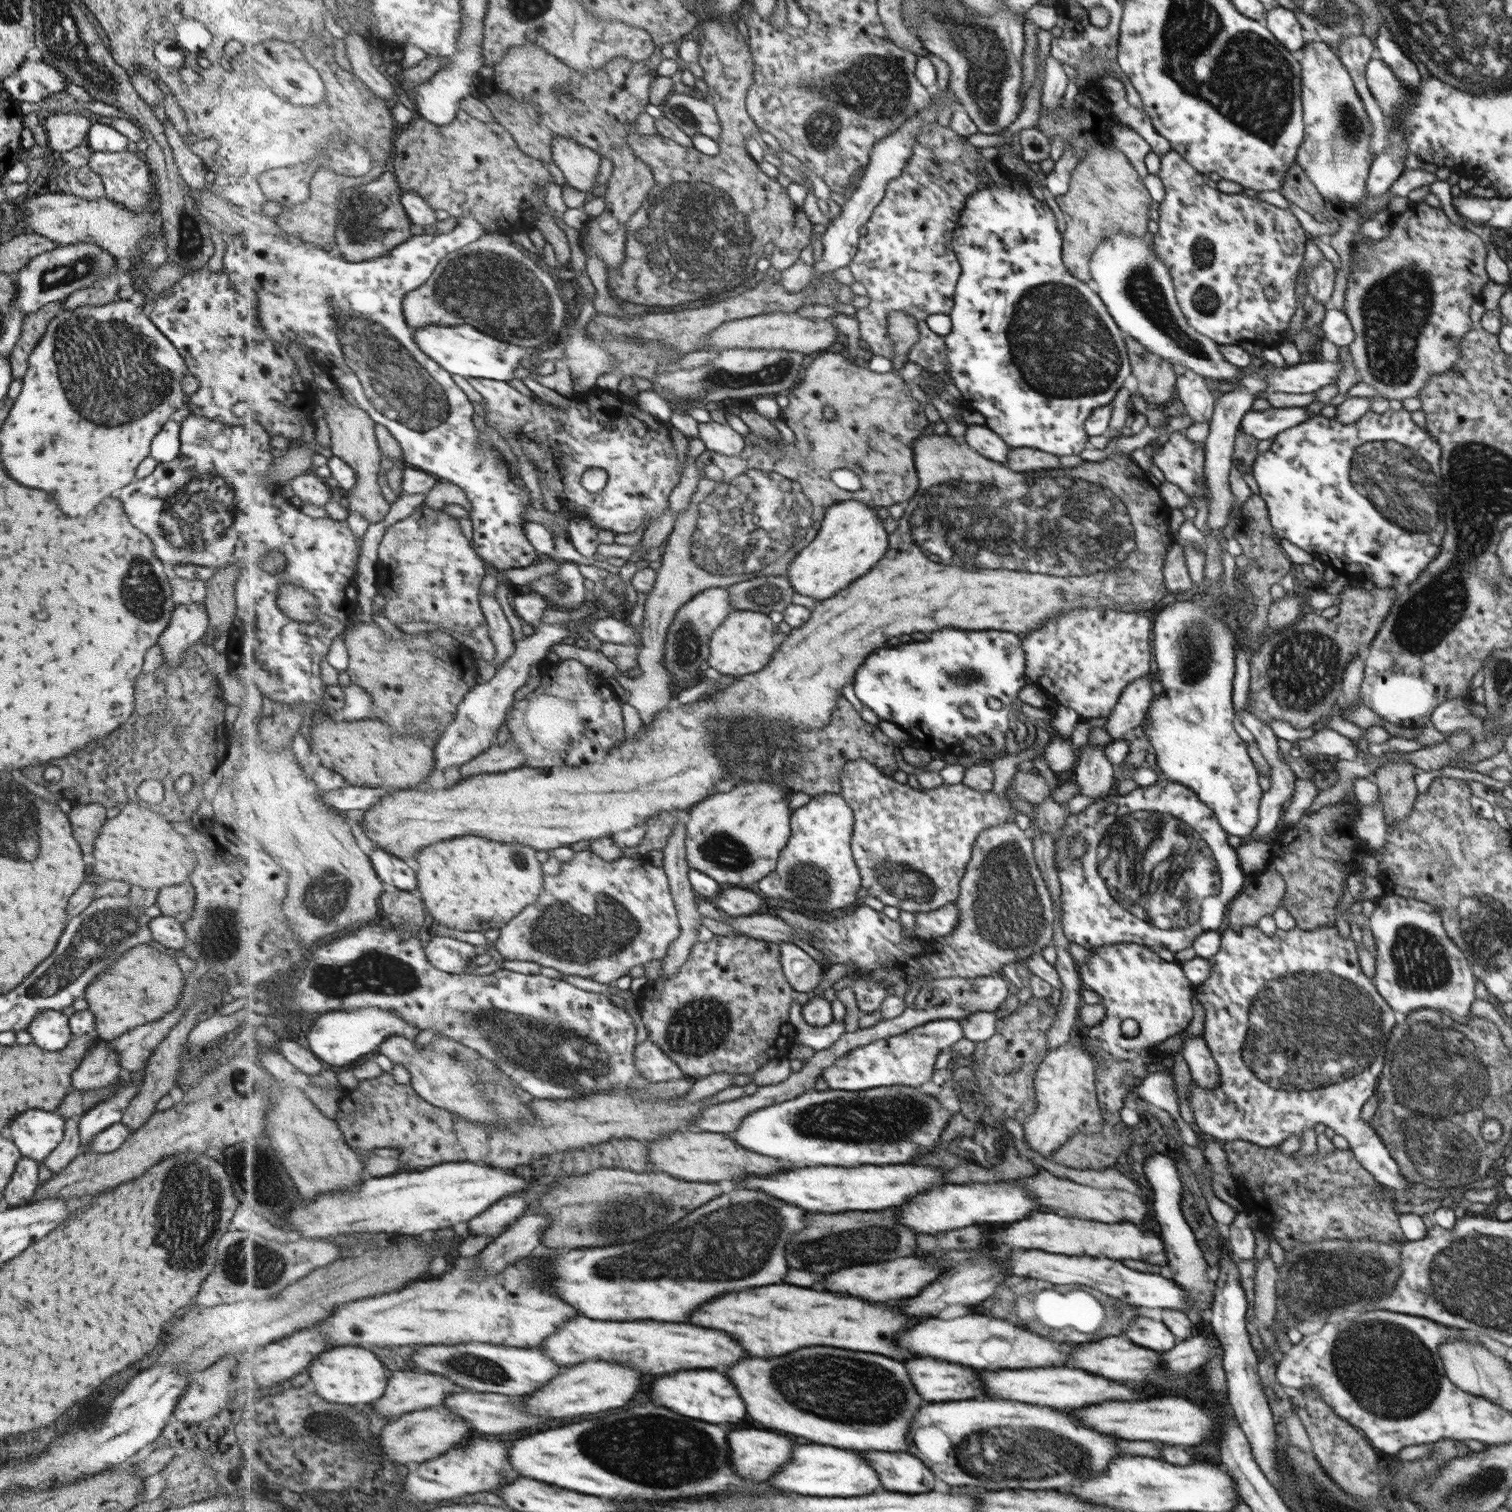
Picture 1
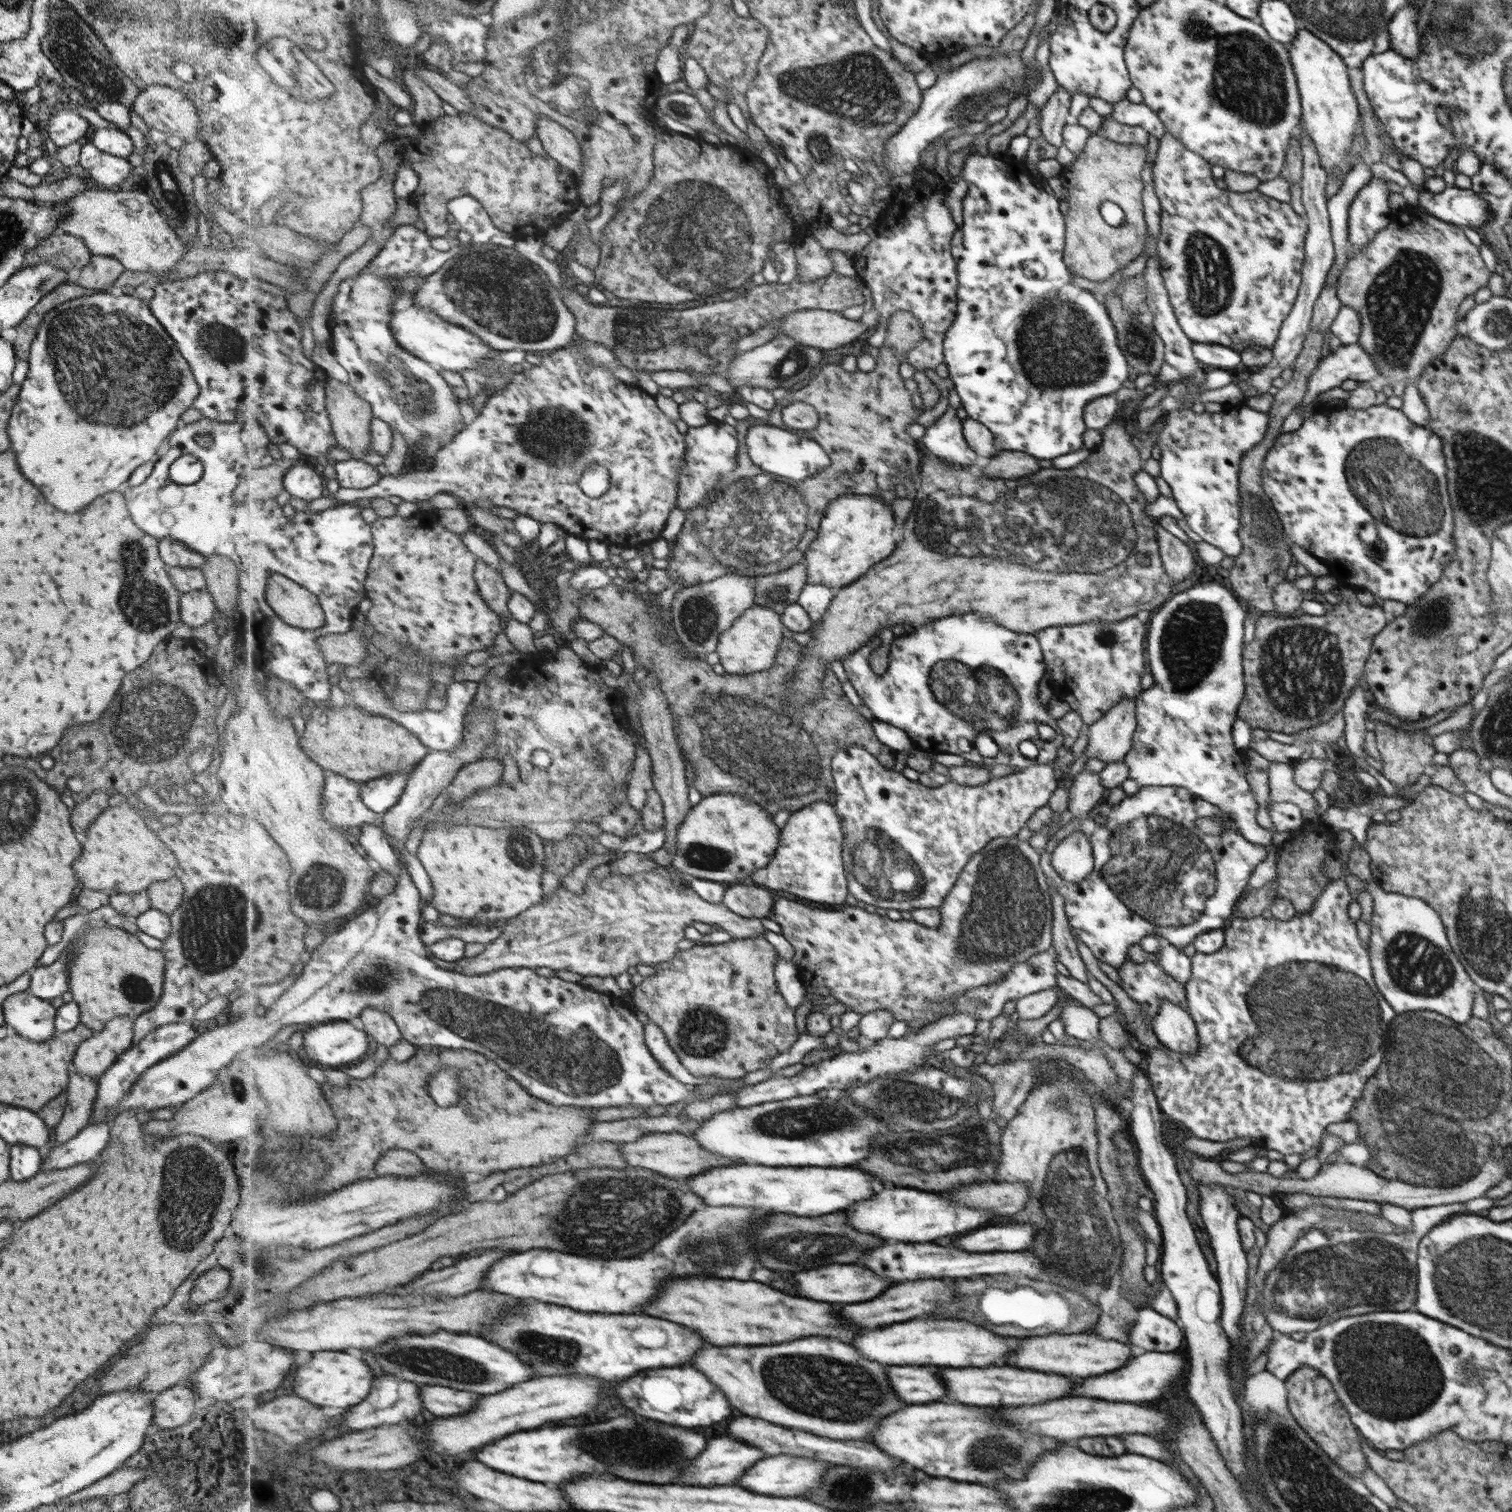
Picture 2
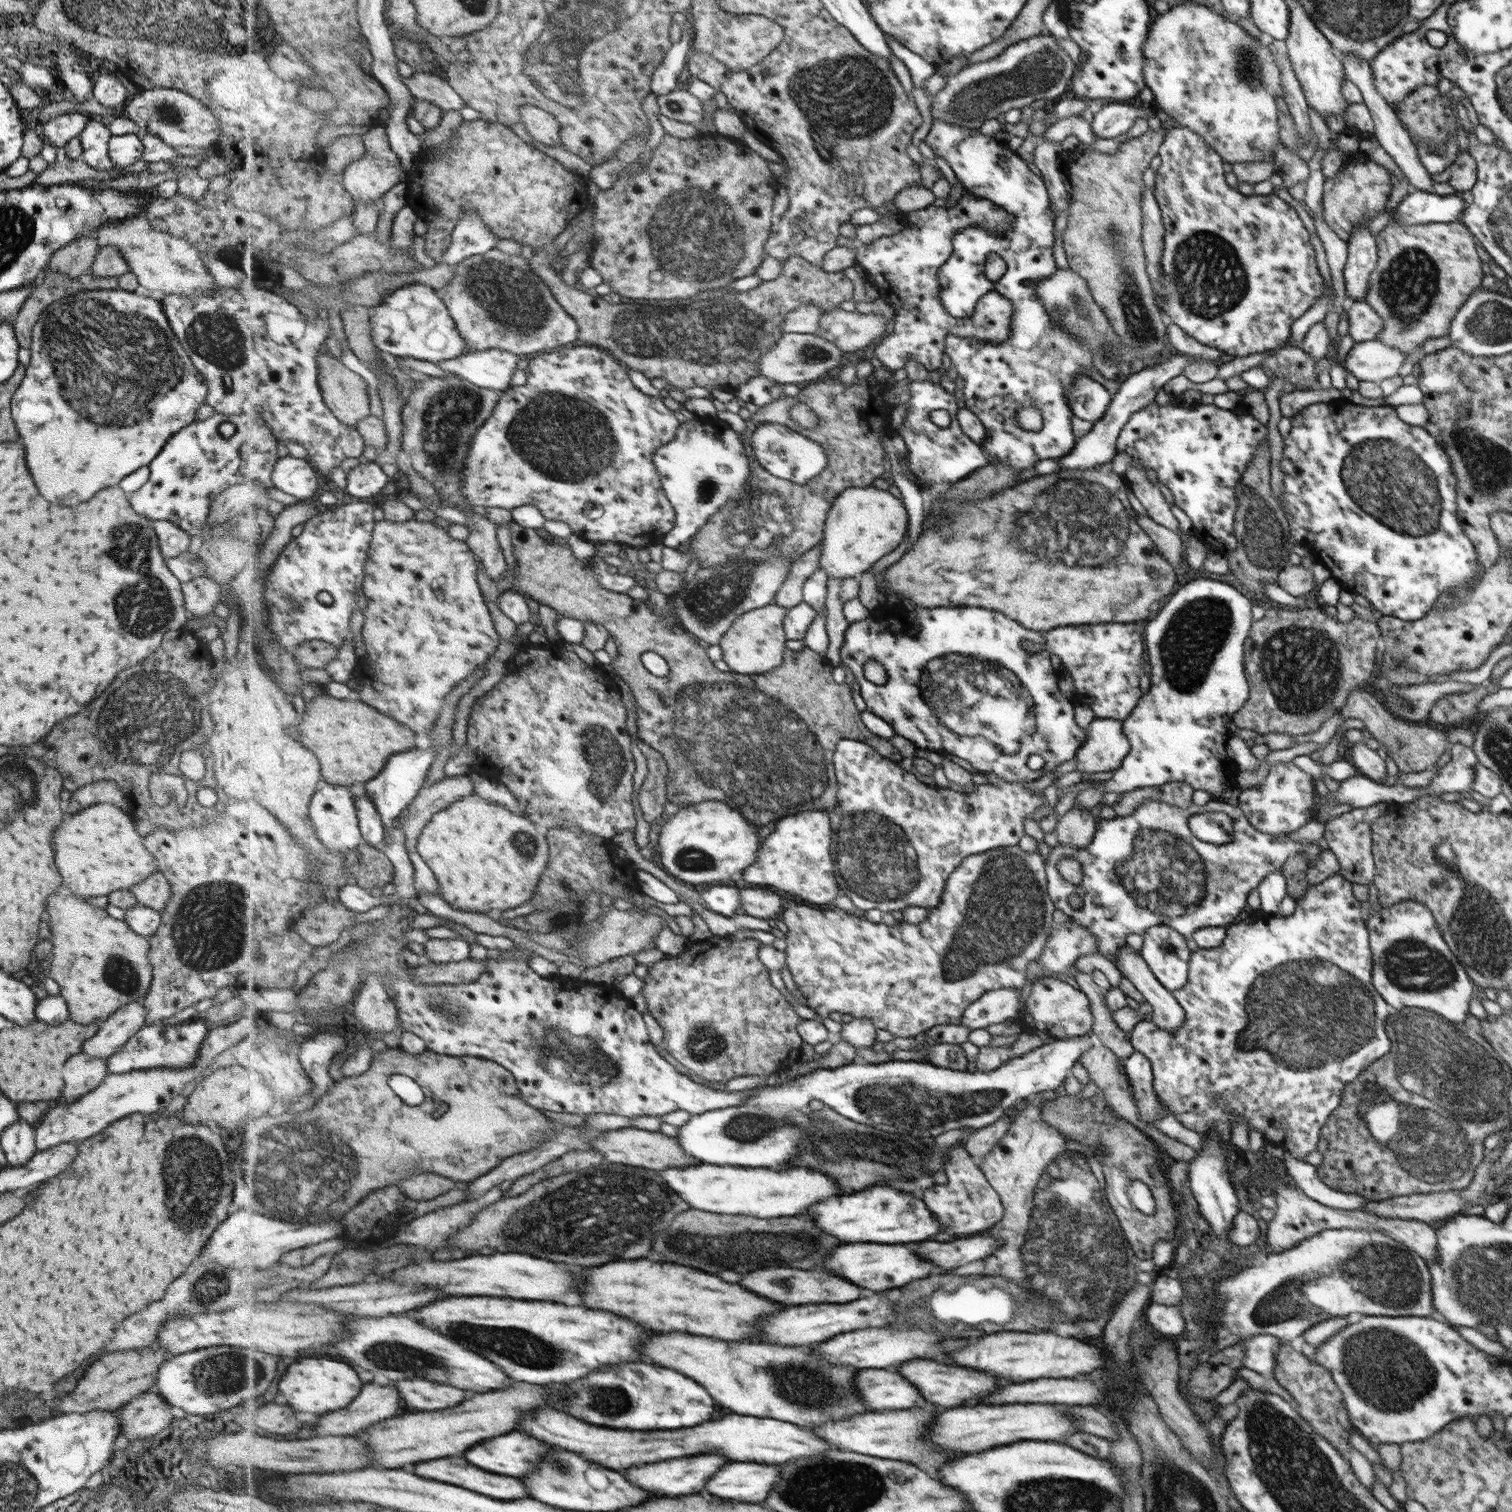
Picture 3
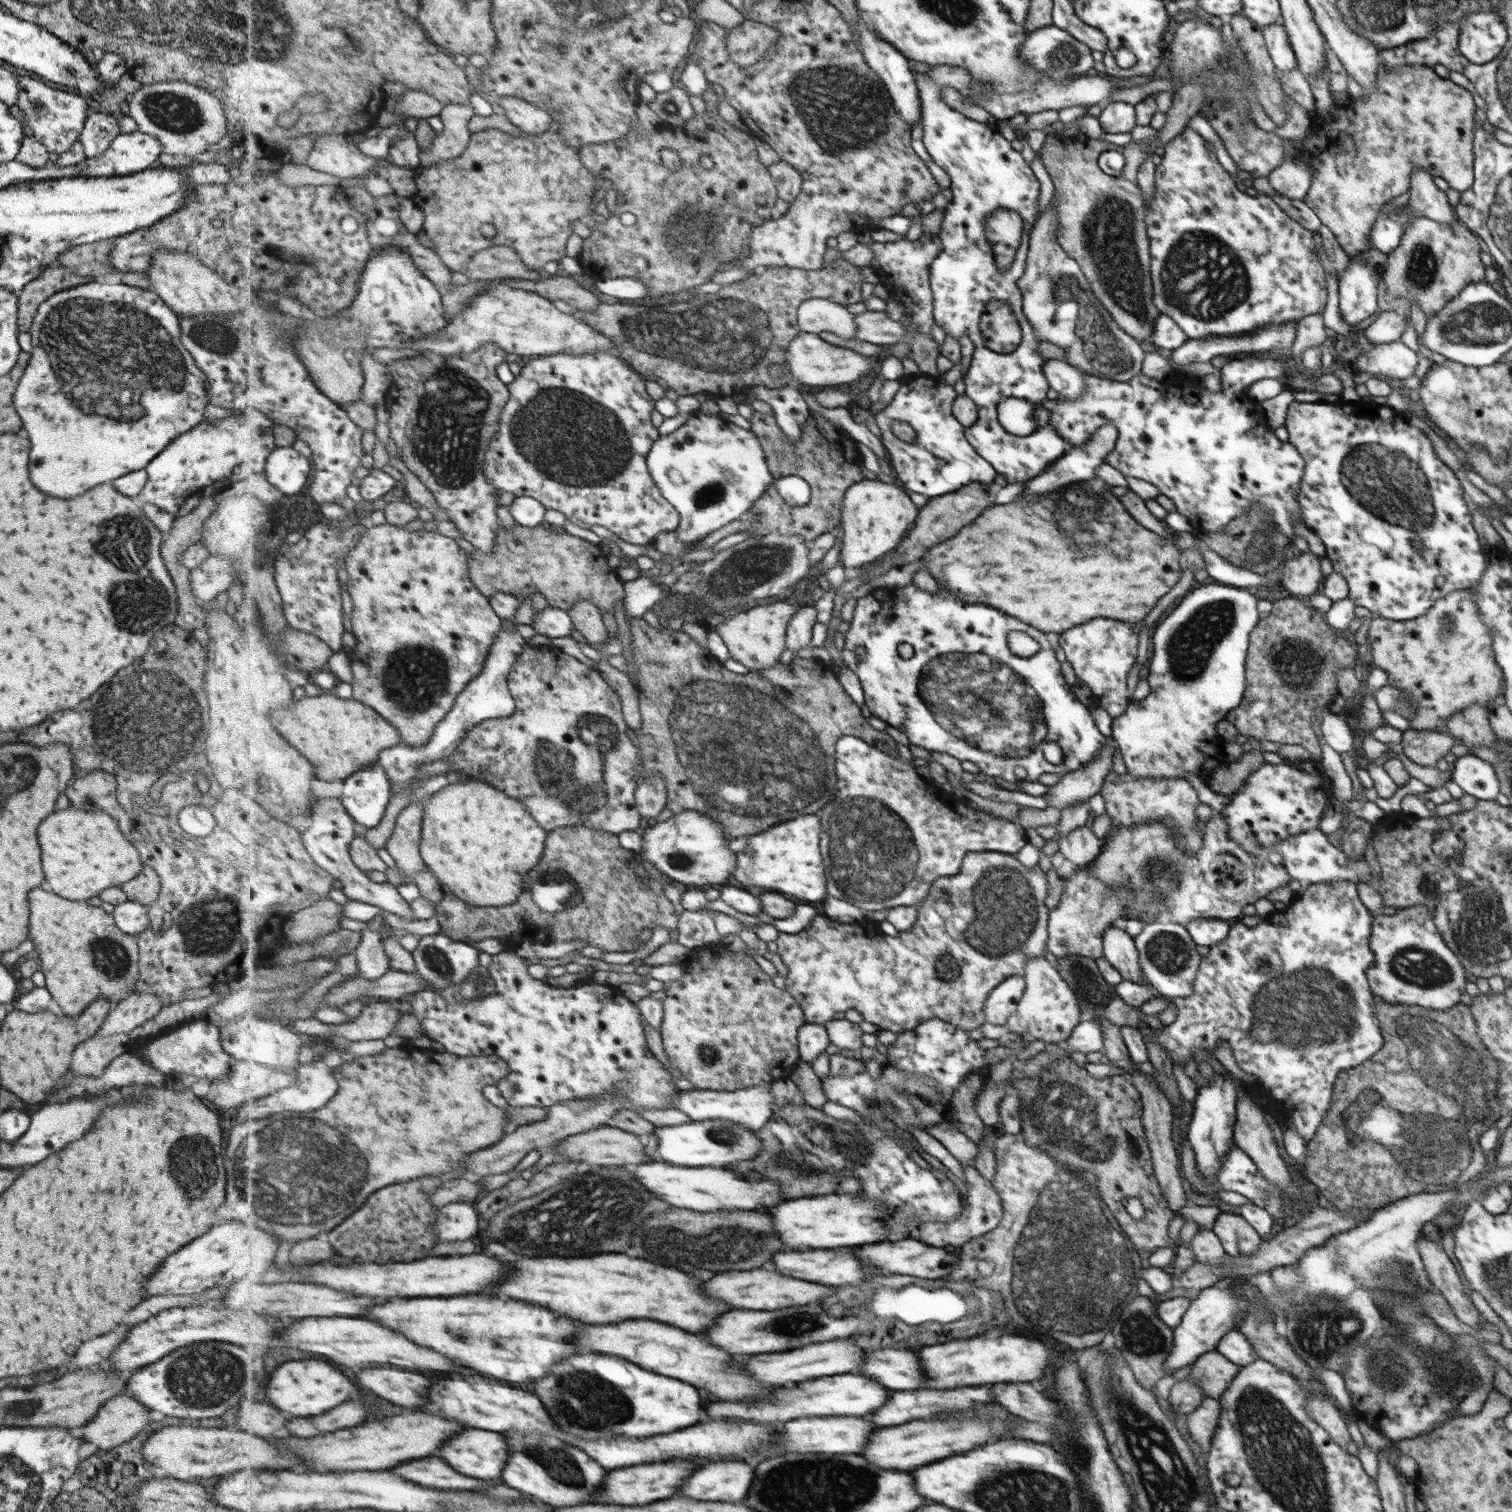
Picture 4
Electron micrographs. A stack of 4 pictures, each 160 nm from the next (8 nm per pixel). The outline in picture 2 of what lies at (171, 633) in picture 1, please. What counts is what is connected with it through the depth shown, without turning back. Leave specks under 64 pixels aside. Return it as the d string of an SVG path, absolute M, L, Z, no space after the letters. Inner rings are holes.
M206 588L182 594L179 607L181 621L192 628L206 624L218 612L213 596Z

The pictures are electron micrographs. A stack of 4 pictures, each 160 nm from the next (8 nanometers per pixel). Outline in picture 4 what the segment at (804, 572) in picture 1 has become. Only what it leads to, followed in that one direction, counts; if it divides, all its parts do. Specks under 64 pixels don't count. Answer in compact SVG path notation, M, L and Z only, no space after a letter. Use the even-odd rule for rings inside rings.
M866 479L852 485L843 508L845 539L841 561L856 572L861 566L894 552L910 536L914 522L917 522L916 516L919 516L918 508L910 500L910 493L905 487L888 484L880 479Z

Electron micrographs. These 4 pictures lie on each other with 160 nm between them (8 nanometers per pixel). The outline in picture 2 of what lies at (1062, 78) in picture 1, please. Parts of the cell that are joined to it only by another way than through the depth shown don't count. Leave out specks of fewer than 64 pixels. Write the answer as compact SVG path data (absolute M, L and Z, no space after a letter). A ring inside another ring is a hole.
M1058 86L1040 111L1041 135L1048 144L1055 146L1057 149L1063 145L1063 128L1070 122L1070 99L1071 94L1066 89Z

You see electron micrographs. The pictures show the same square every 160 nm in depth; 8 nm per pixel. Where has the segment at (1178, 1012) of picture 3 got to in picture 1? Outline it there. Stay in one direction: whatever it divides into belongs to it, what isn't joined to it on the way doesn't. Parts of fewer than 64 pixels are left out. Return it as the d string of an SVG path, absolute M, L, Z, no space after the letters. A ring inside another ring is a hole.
M1200 1035L1186 1037L1181 1048L1180 1053L1189 1065L1191 1078L1205 1089L1217 1087L1220 1071L1203 1037Z

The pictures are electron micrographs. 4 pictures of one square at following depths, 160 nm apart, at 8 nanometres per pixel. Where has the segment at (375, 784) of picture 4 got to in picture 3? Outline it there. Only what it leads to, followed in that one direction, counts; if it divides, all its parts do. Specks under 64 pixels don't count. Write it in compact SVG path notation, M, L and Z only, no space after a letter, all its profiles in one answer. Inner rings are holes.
M357 784L352 787L355 799L358 799L358 809L360 809L361 829L365 842L372 844L374 848L386 842L386 827L378 806L374 800L368 796L366 784Z

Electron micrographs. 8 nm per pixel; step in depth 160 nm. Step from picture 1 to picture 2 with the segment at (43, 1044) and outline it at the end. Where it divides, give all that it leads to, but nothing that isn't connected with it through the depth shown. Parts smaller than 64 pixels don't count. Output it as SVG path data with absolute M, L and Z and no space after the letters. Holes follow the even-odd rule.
M28 990L7 996L2 1010L10 1031L32 1042L50 1040L56 1033L54 1019L57 1009Z

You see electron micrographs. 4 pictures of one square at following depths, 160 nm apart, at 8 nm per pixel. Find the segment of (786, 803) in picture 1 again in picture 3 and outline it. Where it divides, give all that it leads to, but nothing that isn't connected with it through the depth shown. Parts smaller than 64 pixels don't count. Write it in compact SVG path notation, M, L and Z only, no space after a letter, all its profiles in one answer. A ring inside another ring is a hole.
M712 799L710 802L695 802L693 805L683 807L670 822L667 822L661 831L659 838L661 862L666 872L680 881L690 884L725 884L726 880L732 880L736 874L744 874L750 869L758 858L758 850L762 846L762 840L758 838L756 826L753 822L742 816L738 810L734 810L730 804L722 800Z

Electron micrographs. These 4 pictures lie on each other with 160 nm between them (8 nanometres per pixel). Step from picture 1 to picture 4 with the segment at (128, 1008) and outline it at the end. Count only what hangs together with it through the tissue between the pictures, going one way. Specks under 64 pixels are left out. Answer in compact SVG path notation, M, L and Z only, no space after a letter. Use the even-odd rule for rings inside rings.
M34 888L34 890L30 892L28 902L30 902L29 939L32 940L34 951L37 952L39 962L41 962L41 971L45 975L45 987L52 995L55 1009L60 1014L64 1014L67 1017L78 1016L84 1008L86 1008L86 1005L89 1005L95 998L106 997L113 1005L115 1005L118 1003L120 994L122 994L124 990L132 990L135 992L135 982L139 973L139 946L137 945L135 935L126 934L117 928L112 914L104 912L102 907L89 906L86 901L70 901L66 900L66 898L58 898L56 894L46 892L46 890L42 890L42 888Z

